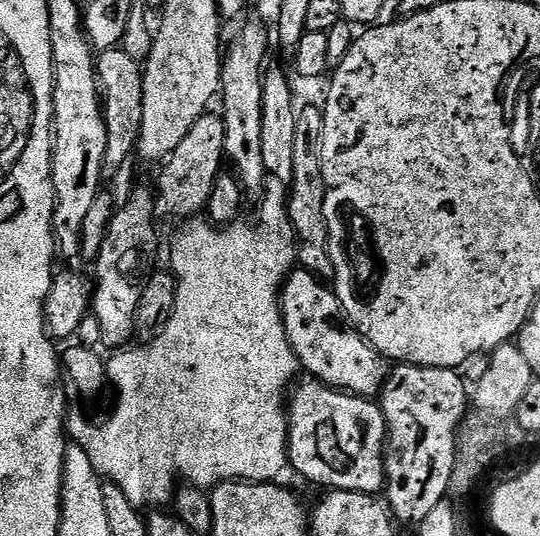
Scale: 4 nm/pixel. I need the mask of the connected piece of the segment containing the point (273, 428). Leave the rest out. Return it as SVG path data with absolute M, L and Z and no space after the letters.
M271 178L262 191L259 202L259 222L243 222L236 220L230 226L222 228L196 216L184 221L179 230L179 235L171 242L171 266L177 279L177 300L175 311L171 314L169 324L165 324L162 330L152 342L140 345L140 350L124 348L110 355L105 362L105 378L108 383L115 385L115 411L108 422L98 426L91 418L86 418L81 411L75 408L68 409L65 433L74 445L80 446L89 456L89 464L99 474L100 479L117 484L121 492L129 500L129 504L140 508L163 508L172 501L177 493L175 481L178 478L187 478L190 485L200 488L214 488L222 482L242 480L244 482L275 482L278 474L288 469L287 461L287 415L288 407L285 403L289 398L287 385L296 381L295 373L300 373L299 357L293 352L289 344L289 336L285 332L283 323L283 309L279 306L279 295L283 289L283 283L291 273L297 262L297 239L295 230L291 226L291 218L287 215L287 200L289 194L285 189L285 183L276 178Z

